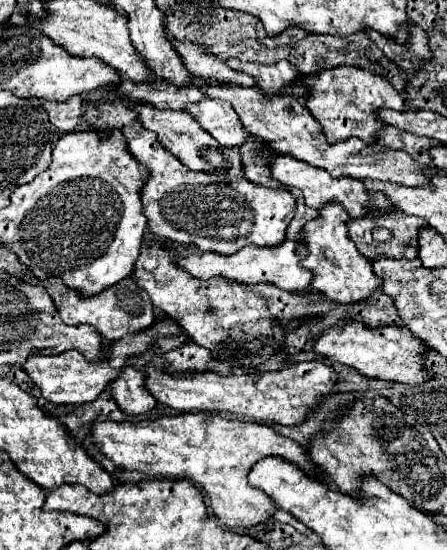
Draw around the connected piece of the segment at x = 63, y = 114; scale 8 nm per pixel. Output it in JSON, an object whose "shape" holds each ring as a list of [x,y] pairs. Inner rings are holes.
{"shape":[[[73,95],[67,101],[59,103],[59,101],[41,101],[41,107],[47,111],[49,121],[61,129],[61,131],[73,131],[79,123],[79,117],[83,115],[83,107],[81,107],[81,95]]]}

